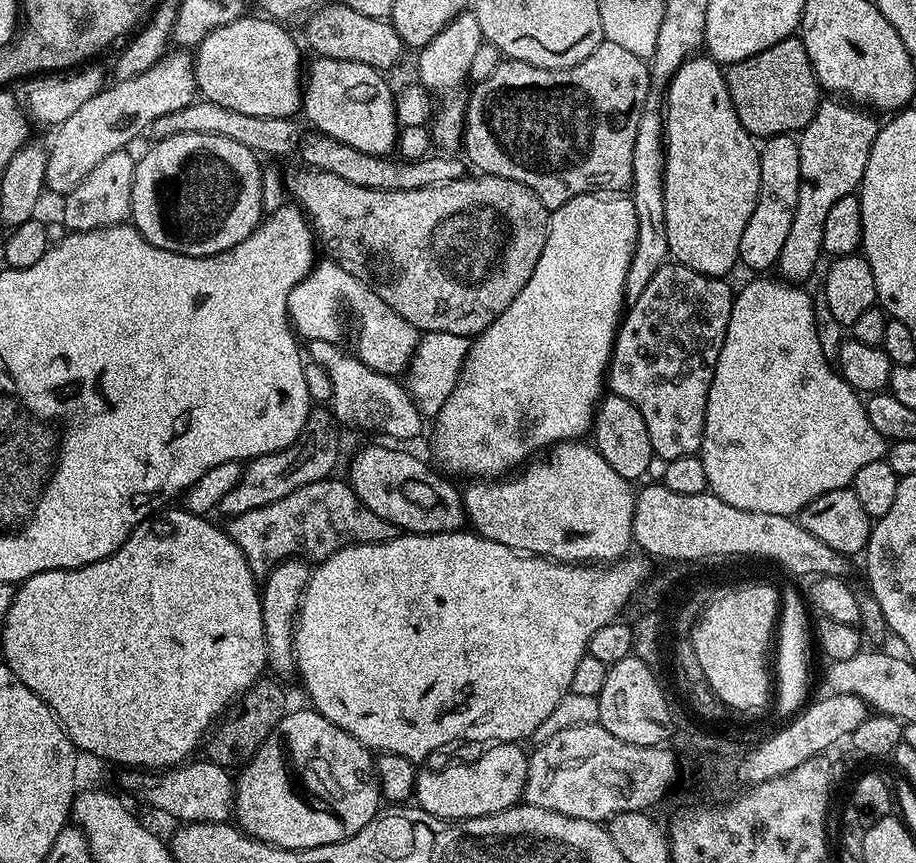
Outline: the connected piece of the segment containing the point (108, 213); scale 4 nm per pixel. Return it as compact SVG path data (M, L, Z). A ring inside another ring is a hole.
M131 151L115 152L102 158L74 190L63 197L64 224L68 232L89 232L99 228L109 228L125 223L132 214L132 191L134 190L134 170L136 160Z

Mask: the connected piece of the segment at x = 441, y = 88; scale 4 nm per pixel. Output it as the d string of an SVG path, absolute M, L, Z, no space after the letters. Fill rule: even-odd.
M471 10L459 12L443 30L431 40L425 48L419 49L420 77L419 83L438 98L430 121L430 140L440 150L456 150L461 147L464 138L464 115L468 113L469 89L464 89L468 80L470 62L478 54L482 42L478 18Z

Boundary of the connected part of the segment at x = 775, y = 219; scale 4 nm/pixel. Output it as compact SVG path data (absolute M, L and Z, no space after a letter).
M795 135L770 136L759 145L760 149L760 193L754 206L754 214L750 214L750 222L746 222L746 230L742 230L740 243L741 265L753 268L753 273L764 274L767 268L775 269L780 263L782 246L786 246L786 238L790 234L790 226L794 226L794 209L798 207L798 182L800 181L800 146Z

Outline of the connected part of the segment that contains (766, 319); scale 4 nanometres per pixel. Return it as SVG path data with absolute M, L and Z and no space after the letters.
M752 278L744 289L735 293L732 301L732 309L730 310L730 322L726 326L726 338L722 342L722 350L718 354L718 366L714 370L714 378L710 386L710 394L706 402L706 418L704 419L704 437L700 443L700 451L698 453L703 469L706 470L706 482L708 483L708 491L713 496L722 498L722 502L726 502L730 506L737 507L738 510L746 511L761 511L764 514L778 514L788 517L795 517L800 511L808 505L814 498L818 498L818 494L826 494L830 490L838 490L839 488L846 488L851 485L854 474L858 474L858 470L862 470L862 466L867 466L870 462L875 460L885 459L888 451L889 441L884 439L882 434L878 434L878 430L874 430L874 426L870 426L870 418L868 417L868 410L865 401L862 399L861 393L855 392L854 389L848 385L844 379L840 377L839 371L824 357L824 348L820 345L820 332L816 329L816 312L812 309L812 300L803 292L801 285L796 282L789 282L783 278L775 278L776 280L764 280L768 278Z

